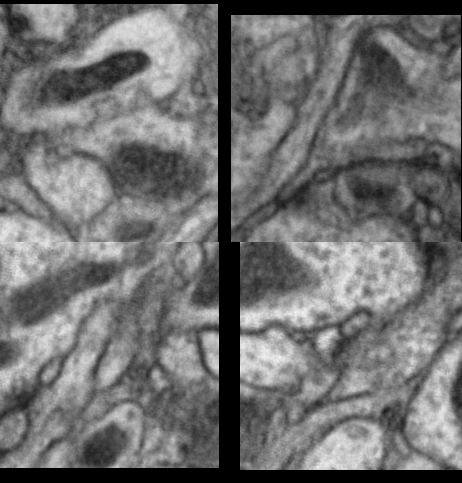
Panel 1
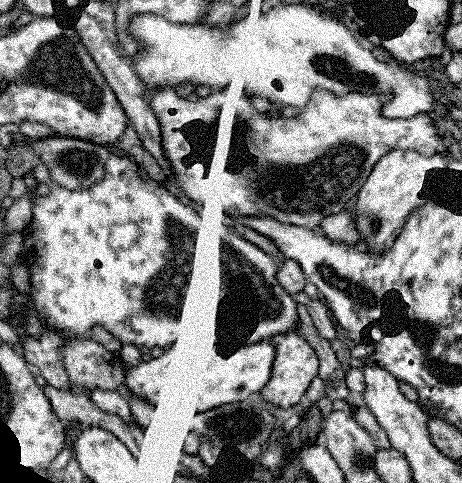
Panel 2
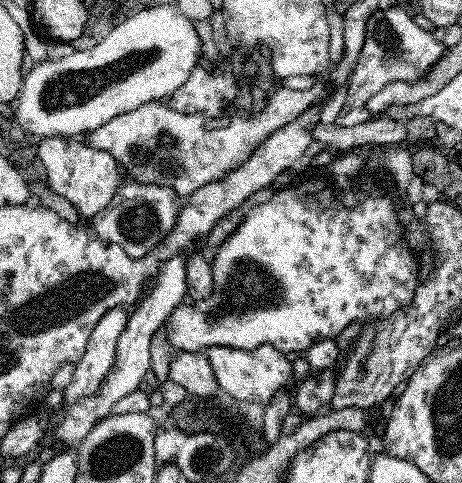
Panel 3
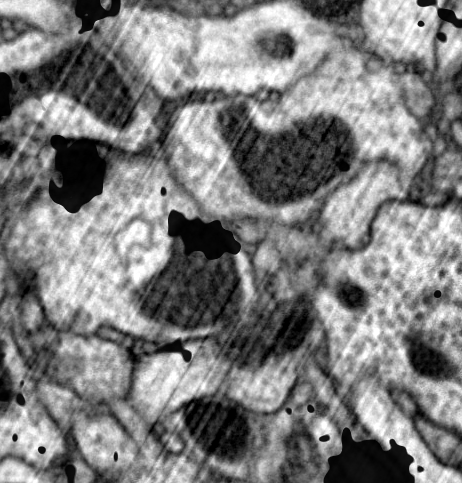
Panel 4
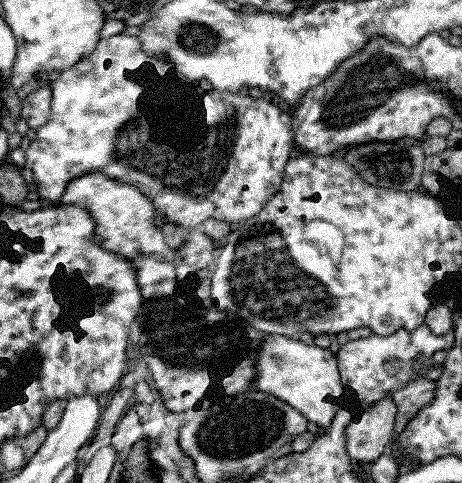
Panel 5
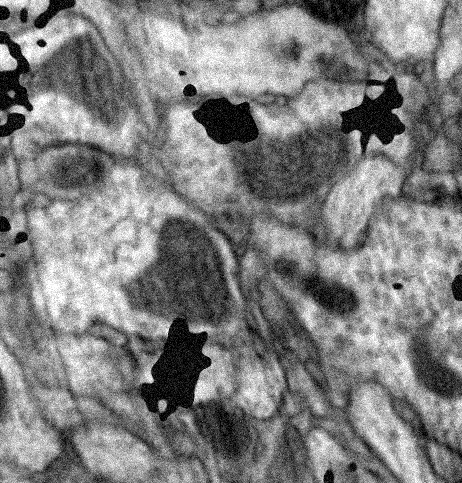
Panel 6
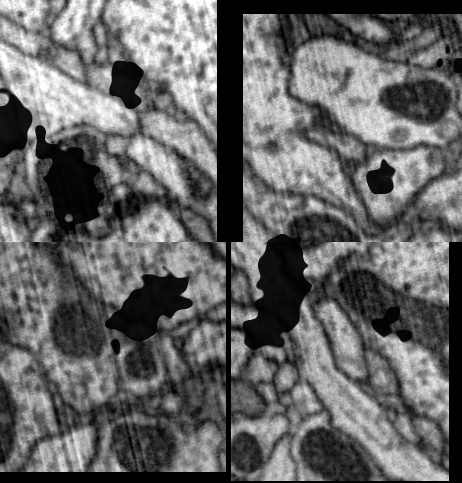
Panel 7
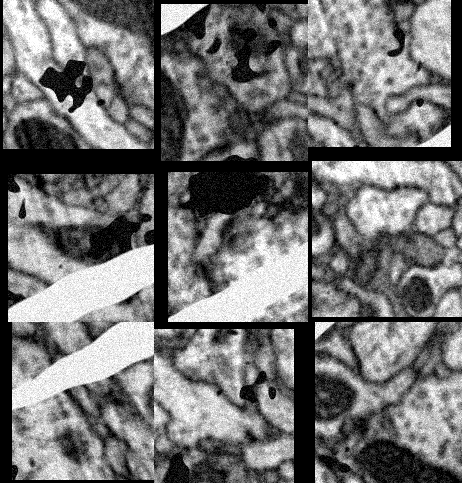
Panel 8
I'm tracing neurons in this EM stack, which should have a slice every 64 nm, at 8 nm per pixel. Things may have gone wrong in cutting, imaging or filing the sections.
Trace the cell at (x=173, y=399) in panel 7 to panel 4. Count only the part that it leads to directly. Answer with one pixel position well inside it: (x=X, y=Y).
(x=172, y=442)

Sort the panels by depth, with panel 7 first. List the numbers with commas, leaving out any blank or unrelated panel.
7, 8, 3, 1, 2, 6, 4, 5

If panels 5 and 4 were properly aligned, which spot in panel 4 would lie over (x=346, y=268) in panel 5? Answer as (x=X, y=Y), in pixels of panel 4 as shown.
(x=117, y=269)

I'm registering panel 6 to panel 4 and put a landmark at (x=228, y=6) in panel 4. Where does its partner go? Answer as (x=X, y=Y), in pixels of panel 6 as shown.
(x=230, y=12)

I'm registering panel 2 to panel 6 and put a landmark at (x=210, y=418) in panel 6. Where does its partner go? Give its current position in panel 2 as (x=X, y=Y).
(x=222, y=418)

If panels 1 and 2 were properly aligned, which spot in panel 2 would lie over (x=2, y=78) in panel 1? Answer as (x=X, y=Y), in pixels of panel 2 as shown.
(x=456, y=78)

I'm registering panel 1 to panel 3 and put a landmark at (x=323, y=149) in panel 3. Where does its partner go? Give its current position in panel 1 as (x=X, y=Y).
(x=322, y=166)

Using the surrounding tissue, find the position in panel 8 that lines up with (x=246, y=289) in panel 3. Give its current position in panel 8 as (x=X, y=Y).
(x=75, y=449)

